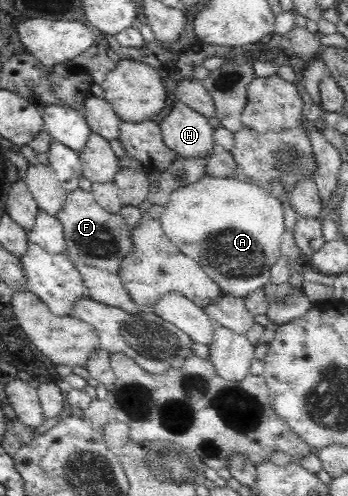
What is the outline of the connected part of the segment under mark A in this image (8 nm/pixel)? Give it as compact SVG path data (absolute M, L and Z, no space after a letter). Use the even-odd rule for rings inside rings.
M204 175L192 185L174 190L161 215L170 241L195 259L206 274L233 297L246 298L269 283L272 265L281 257L285 215L282 202L270 190L242 177Z

